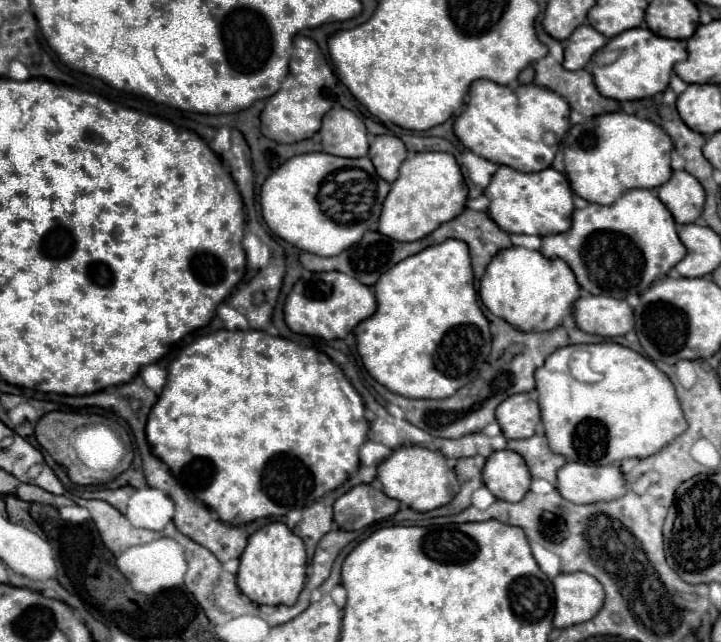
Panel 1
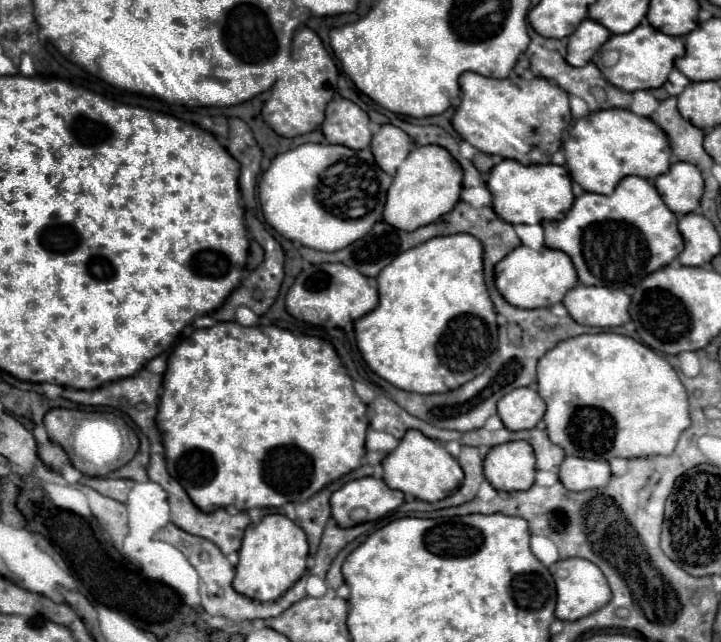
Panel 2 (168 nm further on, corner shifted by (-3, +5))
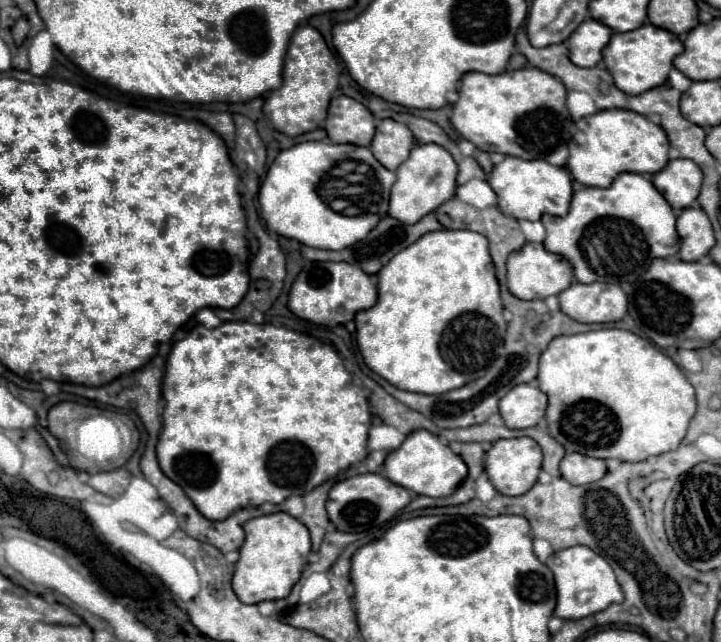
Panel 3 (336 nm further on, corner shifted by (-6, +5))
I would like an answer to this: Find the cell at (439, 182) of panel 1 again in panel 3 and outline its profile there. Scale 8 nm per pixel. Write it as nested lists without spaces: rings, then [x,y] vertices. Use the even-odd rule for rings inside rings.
[[[417,144],[413,146],[409,158],[397,168],[397,180],[391,188],[389,216],[401,220],[403,224],[419,222],[425,214],[433,212],[437,206],[455,196],[457,188],[457,164],[453,156],[437,144]]]

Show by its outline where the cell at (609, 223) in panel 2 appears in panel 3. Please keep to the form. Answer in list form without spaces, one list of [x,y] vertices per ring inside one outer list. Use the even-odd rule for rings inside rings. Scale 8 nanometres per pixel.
[[[633,172],[619,174],[609,188],[583,188],[575,192],[567,216],[543,216],[541,222],[547,232],[543,242],[545,248],[551,254],[561,254],[573,266],[573,274],[579,282],[633,282],[633,274],[641,276],[653,258],[671,258],[681,246],[675,230],[675,214],[669,202],[661,198],[647,178]]]

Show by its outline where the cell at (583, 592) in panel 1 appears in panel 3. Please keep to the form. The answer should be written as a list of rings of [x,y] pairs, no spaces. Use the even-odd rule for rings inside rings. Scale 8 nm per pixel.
[[[571,546],[565,550],[557,550],[547,558],[545,564],[555,576],[557,606],[553,614],[557,618],[579,620],[605,610],[613,602],[623,602],[625,598],[609,562],[597,552],[593,552],[589,546]]]

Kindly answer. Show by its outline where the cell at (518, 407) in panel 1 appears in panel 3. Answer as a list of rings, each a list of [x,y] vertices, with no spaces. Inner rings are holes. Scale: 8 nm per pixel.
[[[519,384],[499,400],[499,412],[507,428],[529,428],[545,416],[547,398],[535,384]]]

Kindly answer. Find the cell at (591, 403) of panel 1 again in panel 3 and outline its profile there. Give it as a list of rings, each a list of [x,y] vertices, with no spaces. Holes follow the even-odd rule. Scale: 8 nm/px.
[[[603,328],[573,336],[557,336],[539,358],[539,388],[547,394],[549,434],[567,452],[581,452],[593,458],[617,458],[623,462],[643,462],[649,456],[677,450],[693,418],[695,390],[679,366],[655,348],[649,340],[619,328]]]

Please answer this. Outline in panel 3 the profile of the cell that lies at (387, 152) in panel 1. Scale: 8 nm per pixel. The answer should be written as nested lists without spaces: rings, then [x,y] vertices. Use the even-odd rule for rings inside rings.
[[[387,118],[379,122],[375,138],[369,148],[373,150],[373,156],[387,170],[397,170],[397,166],[405,162],[405,158],[409,156],[413,144],[415,140],[413,140],[411,130],[405,124]]]

